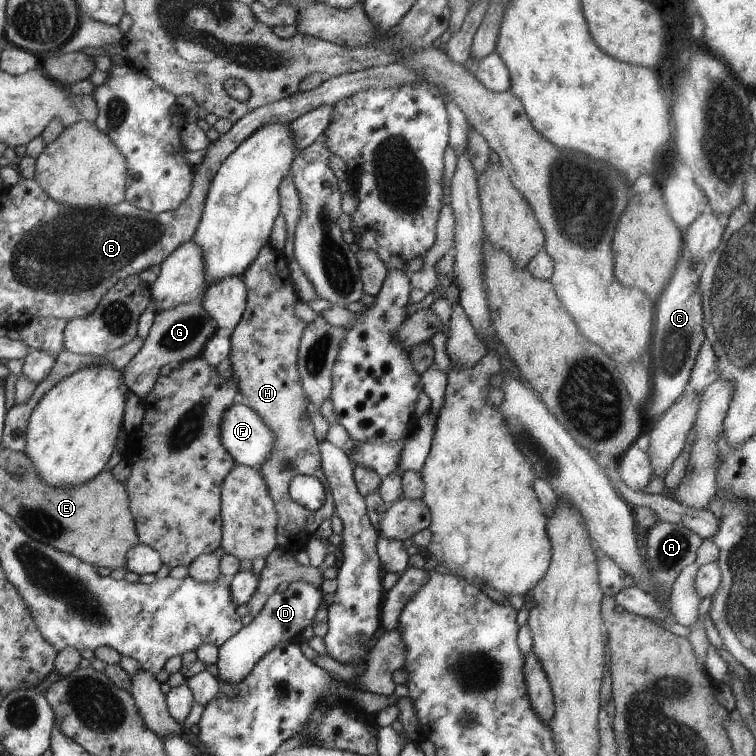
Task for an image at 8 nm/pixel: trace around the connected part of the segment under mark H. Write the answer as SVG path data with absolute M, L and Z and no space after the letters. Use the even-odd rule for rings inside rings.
M269 243L263 244L255 260L243 270L241 276L246 286L246 303L229 337L231 352L230 379L237 386L242 400L271 430L273 444L271 453L257 466L263 476L267 492L277 512L275 524L276 546L296 553L304 549L310 536L325 518L335 512L332 492L321 468L318 442L313 424L305 406L305 394L297 370L297 351L305 322L297 320L293 306L298 301L290 281L287 252L277 251ZM307 474L317 478L324 490L324 501L317 509L306 509L291 500L288 484L297 475Z

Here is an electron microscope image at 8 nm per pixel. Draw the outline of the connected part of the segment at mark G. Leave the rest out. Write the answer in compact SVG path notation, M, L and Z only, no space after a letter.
M199 301L181 303L173 308L158 311L140 351L122 366L121 377L125 388L143 400L153 388L157 376L160 375L159 370L164 364L176 365L199 355L207 338L215 333L216 329L214 320Z

